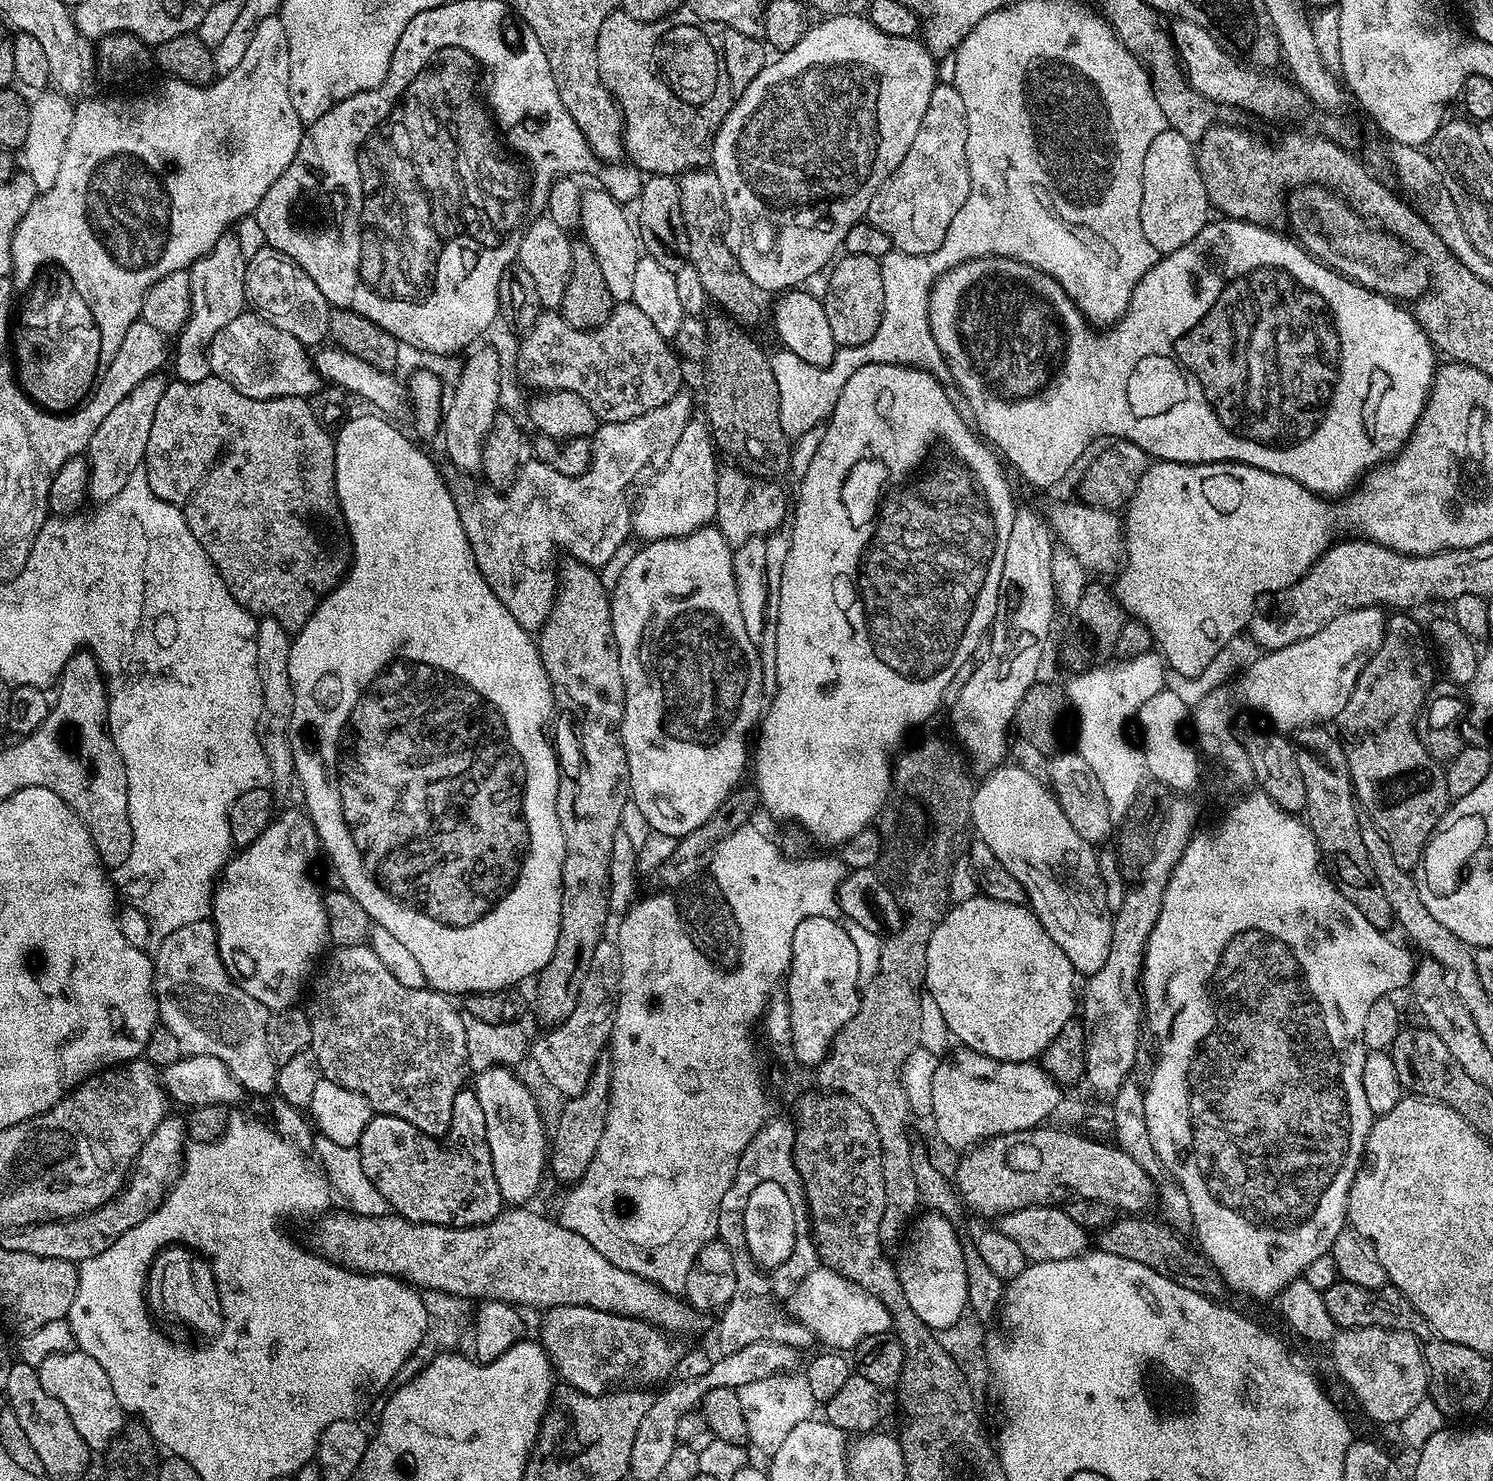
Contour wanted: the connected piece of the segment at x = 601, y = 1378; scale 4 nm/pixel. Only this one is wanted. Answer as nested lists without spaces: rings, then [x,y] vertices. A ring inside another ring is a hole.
[[[563,1304],[547,1309],[540,1320],[538,1342],[546,1350],[552,1367],[565,1385],[576,1388],[582,1394],[602,1396],[605,1392],[619,1389],[621,1386],[663,1385],[676,1371],[682,1348],[675,1344],[669,1333],[656,1328],[646,1320],[635,1320],[632,1316],[619,1316],[617,1312],[607,1312],[592,1308],[588,1304]]]

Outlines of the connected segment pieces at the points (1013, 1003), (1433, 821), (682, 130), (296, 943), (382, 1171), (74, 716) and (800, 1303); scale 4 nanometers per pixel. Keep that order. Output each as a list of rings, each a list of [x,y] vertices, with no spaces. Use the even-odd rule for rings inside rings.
[[[977,894],[968,901],[953,903],[945,912],[944,917],[938,922],[934,934],[930,934],[930,942],[926,946],[926,974],[924,975],[924,987],[927,995],[938,1002],[938,1010],[942,1010],[942,1018],[946,1018],[946,1026],[952,1031],[953,1037],[963,1047],[972,1048],[976,1052],[986,1054],[990,1058],[998,1058],[1006,1062],[1032,1062],[1039,1058],[1054,1042],[1058,1030],[1066,1026],[1078,1012],[1078,988],[1076,992],[1075,984],[1078,981],[1078,973],[1073,968],[1070,958],[1062,954],[1062,946],[1046,934],[1046,926],[1042,926],[1040,919],[1032,912],[1031,908],[1024,904],[1011,904],[1010,902],[998,902],[994,898],[983,894]]]
[[[1392,614],[1387,617],[1382,646],[1378,646],[1376,653],[1365,662],[1362,674],[1358,674],[1358,682],[1354,682],[1354,690],[1350,698],[1346,698],[1346,706],[1342,706],[1342,714],[1338,718],[1338,739],[1344,746],[1346,762],[1350,766],[1352,789],[1356,791],[1359,807],[1390,842],[1394,862],[1398,862],[1398,866],[1402,866],[1402,870],[1407,872],[1419,869],[1424,848],[1450,807],[1444,768],[1441,761],[1434,759],[1426,746],[1422,746],[1418,731],[1424,701],[1434,683],[1434,660],[1430,655],[1425,629],[1420,629],[1419,622],[1412,616],[1415,615]]]
[[[623,10],[611,12],[606,18],[606,22],[602,22],[602,30],[598,30],[598,74],[605,86],[616,97],[620,105],[620,112],[624,116],[624,156],[641,173],[653,176],[675,177],[677,174],[687,172],[689,168],[707,165],[716,131],[722,126],[726,114],[730,114],[730,110],[736,104],[736,99],[740,97],[740,93],[746,86],[750,86],[752,79],[760,73],[766,60],[764,52],[766,53],[765,45],[757,37],[747,36],[730,26],[722,26],[718,22],[706,22],[702,18],[698,18],[698,14],[690,11],[677,10],[671,16],[663,16],[661,20],[655,20],[649,24],[643,24],[640,20],[630,18],[630,14],[626,14]]]
[[[288,808],[281,816],[280,813],[273,815],[260,837],[250,842],[250,846],[239,849],[224,865],[224,871],[212,890],[210,919],[216,928],[216,945],[222,966],[226,966],[232,981],[246,990],[250,998],[258,998],[258,1002],[262,1002],[269,1013],[281,1012],[283,1008],[293,1007],[299,1001],[296,999],[300,991],[303,988],[305,991],[321,959],[320,951],[324,944],[329,943],[324,892],[311,876],[320,839],[316,836],[316,827],[312,825],[307,811],[297,808]]]
[[[465,1086],[458,1094],[454,1094],[452,1121],[443,1142],[420,1132],[402,1118],[376,1114],[366,1130],[362,1130],[358,1149],[366,1177],[378,1188],[378,1193],[386,1198],[389,1209],[403,1220],[415,1224],[441,1224],[447,1228],[472,1228],[475,1224],[489,1224],[505,1207],[498,1190],[498,1178],[494,1178],[494,1162],[490,1162],[490,1146],[486,1142],[486,1114],[482,1114],[482,1102],[478,1102],[475,1087]]]
[[[81,650],[80,653],[69,655],[64,663],[64,670],[58,677],[60,693],[54,696],[54,703],[44,723],[40,725],[39,735],[52,736],[52,744],[60,748],[60,772],[56,772],[50,781],[54,794],[58,794],[70,805],[76,817],[87,828],[96,854],[100,857],[101,865],[105,869],[115,870],[130,858],[132,849],[132,831],[128,817],[128,783],[126,770],[120,756],[116,752],[116,745],[106,727],[108,714],[108,697],[106,695],[106,681],[98,667],[98,661],[91,652]]]
[[[819,1266],[801,1279],[786,1300],[787,1315],[808,1327],[815,1339],[828,1350],[854,1350],[862,1338],[882,1334],[892,1328],[892,1315],[874,1294],[850,1282],[842,1274]]]

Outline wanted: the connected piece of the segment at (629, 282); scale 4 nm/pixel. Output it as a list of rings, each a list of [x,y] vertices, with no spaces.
[[[592,188],[582,195],[579,231],[594,250],[594,258],[598,258],[598,267],[602,270],[606,290],[610,290],[613,301],[616,302],[631,301],[634,294],[634,274],[638,271],[638,262],[642,255],[637,229],[629,213],[627,216],[624,212],[627,212],[625,205],[611,191],[603,192],[600,188]]]

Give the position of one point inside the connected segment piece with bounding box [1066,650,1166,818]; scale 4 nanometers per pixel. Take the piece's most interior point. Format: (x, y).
(1105, 698)

